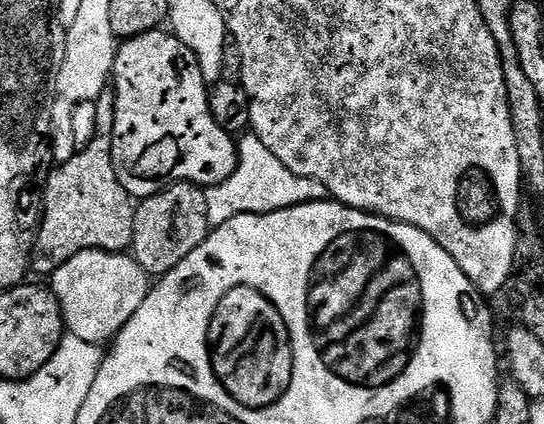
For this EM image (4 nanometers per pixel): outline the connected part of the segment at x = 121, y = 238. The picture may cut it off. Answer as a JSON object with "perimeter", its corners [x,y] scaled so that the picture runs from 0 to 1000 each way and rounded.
{"perimeter":[[[200,205],[188,215],[188,224],[173,243],[176,257],[176,323],[162,333],[162,344],[142,349],[140,363],[127,380],[108,382],[103,401],[88,417],[88,429],[77,436],[77,519],[74,545],[66,552],[66,583],[59,590],[55,634],[61,646],[101,644],[114,620],[127,616],[136,601],[167,587],[186,587],[197,597],[224,597],[243,585],[246,564],[246,517],[250,483],[246,467],[235,458],[232,441],[217,422],[210,403],[206,373],[206,311],[213,278],[213,212]]]}

